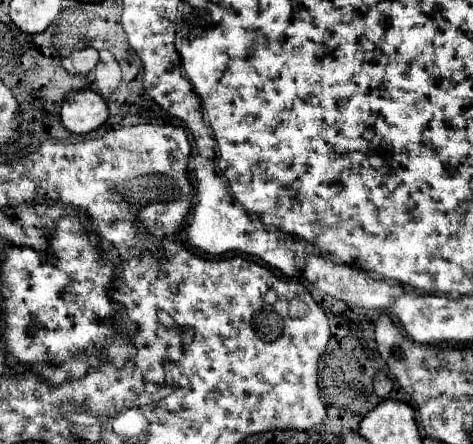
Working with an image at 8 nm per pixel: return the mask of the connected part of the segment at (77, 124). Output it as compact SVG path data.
M92 90L70 92L62 104L62 126L72 134L88 134L108 118L106 102Z

